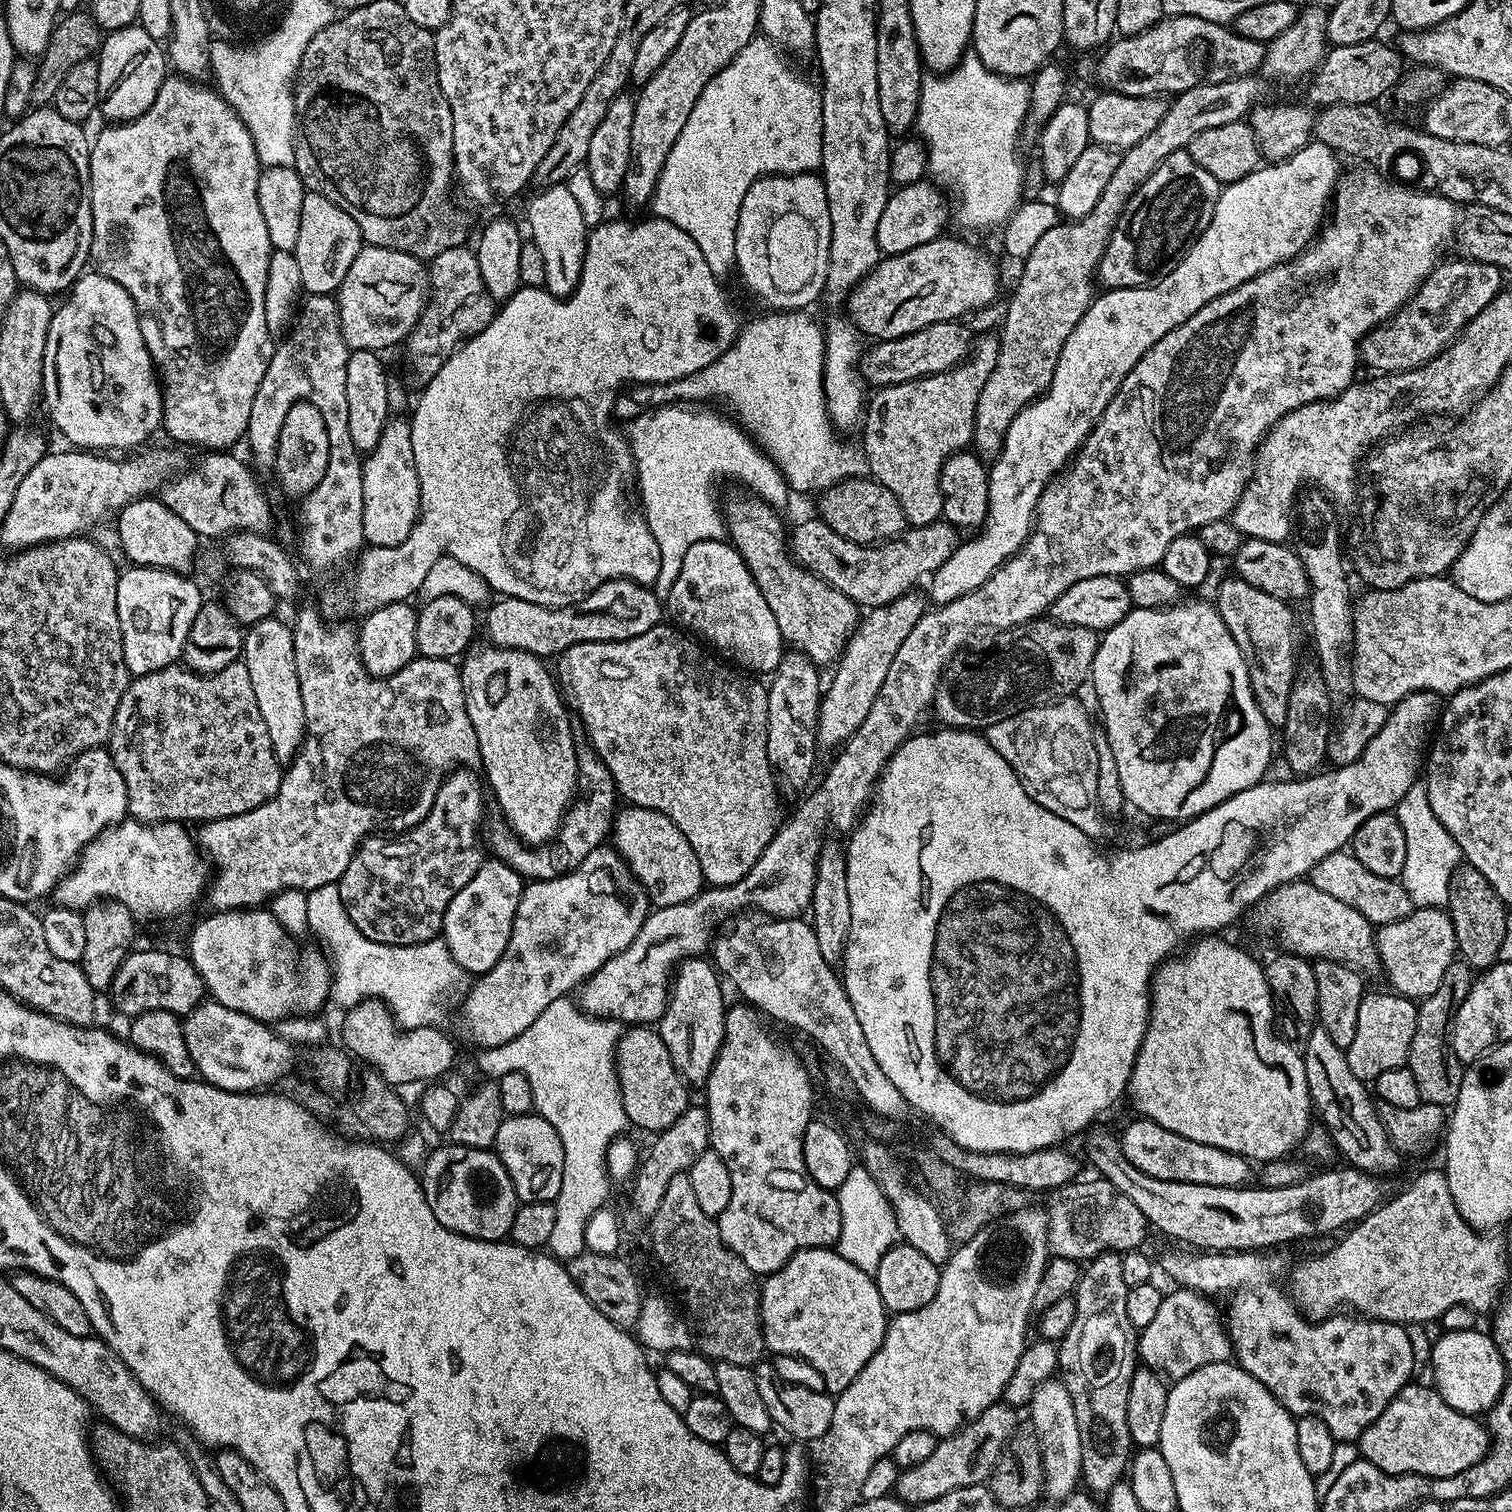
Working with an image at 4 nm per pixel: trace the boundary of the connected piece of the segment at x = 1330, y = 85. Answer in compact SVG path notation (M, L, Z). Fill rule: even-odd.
M1377 38L1358 42L1354 46L1332 46L1325 51L1324 58L1320 62L1320 67L1311 73L1308 84L1309 105L1327 106L1329 104L1371 104L1379 101L1379 96L1387 97L1396 83L1406 71L1405 61L1399 51L1388 44L1383 44L1383 39Z

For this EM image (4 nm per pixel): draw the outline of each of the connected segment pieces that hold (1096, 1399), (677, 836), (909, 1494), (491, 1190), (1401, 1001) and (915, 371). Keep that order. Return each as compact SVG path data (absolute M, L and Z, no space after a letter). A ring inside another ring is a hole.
M1107 1251L1087 1261L1074 1293L1074 1322L1058 1341L1058 1372L1066 1390L1070 1390L1074 1414L1078 1418L1078 1438L1082 1438L1082 1484L1096 1498L1103 1497L1125 1477L1134 1453L1130 1426L1126 1426L1126 1402L1130 1398L1130 1382L1138 1367L1138 1340L1132 1323L1126 1318L1128 1290L1122 1278L1122 1262L1117 1253Z
M624 806L614 817L610 844L617 856L628 865L628 871L636 877L636 883L644 889L653 909L678 906L700 895L706 881L694 846L686 842L686 834L666 818L666 814L649 808Z
M997 1402L982 1410L978 1418L959 1428L952 1436L937 1439L934 1454L930 1454L922 1466L905 1468L899 1473L894 1489L896 1499L903 1500L908 1506L919 1506L950 1494L950 1490L984 1484L991 1476L1006 1442L1016 1433L1016 1416L1017 1409L1005 1402Z
M444 1142L441 1148L427 1153L422 1165L424 1176L419 1177L420 1187L424 1189L424 1197L438 1222L460 1236L473 1236L476 1240L503 1241L508 1236L510 1226L514 1222L514 1214L518 1207L516 1191L508 1178L507 1172L496 1157L495 1151L489 1149L467 1148L464 1145Z
M1391 990L1385 992L1369 991L1358 1006L1358 1030L1354 1033L1354 1042L1348 1047L1350 1070L1359 1080L1375 1082L1378 1074L1385 1070L1394 1070L1407 1065L1410 1054L1410 1042L1414 1042L1416 1029L1417 1001L1398 996Z
M960 320L934 322L914 334L873 343L860 362L860 374L864 377L865 385L879 390L955 368L968 359L970 351L970 336L968 340L968 332L962 325Z

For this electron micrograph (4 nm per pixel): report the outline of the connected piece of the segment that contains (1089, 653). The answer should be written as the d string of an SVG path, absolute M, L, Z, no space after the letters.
M1037 618L1026 624L1017 624L1007 629L1000 640L1000 648L985 654L981 660L952 661L940 677L940 686L932 699L931 711L941 721L941 725L965 730L987 730L991 724L1002 722L1019 712L1029 712L1032 708L1042 708L1058 700L1071 697L1080 688L1080 683L1089 679L1094 654L1100 645L1097 629L1057 624L1051 618Z

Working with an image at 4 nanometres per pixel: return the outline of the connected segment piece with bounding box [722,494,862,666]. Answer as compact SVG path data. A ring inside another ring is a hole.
M753 494L732 496L722 504L723 519L726 525L726 536L737 554L744 559L744 564L750 570L758 590L762 590L762 598L766 598L766 606L770 606L774 614L774 622L778 622L778 630L782 634L785 645L807 656L817 666L835 665L844 655L848 639L860 623L862 616L858 605L850 598L840 593L826 583L822 578L808 572L802 565L796 563L786 547L786 528L780 521L780 512L775 507Z

